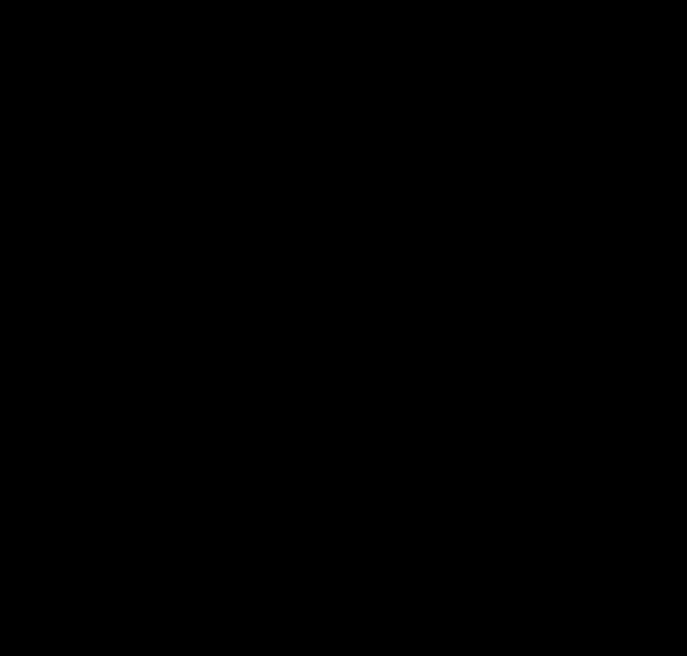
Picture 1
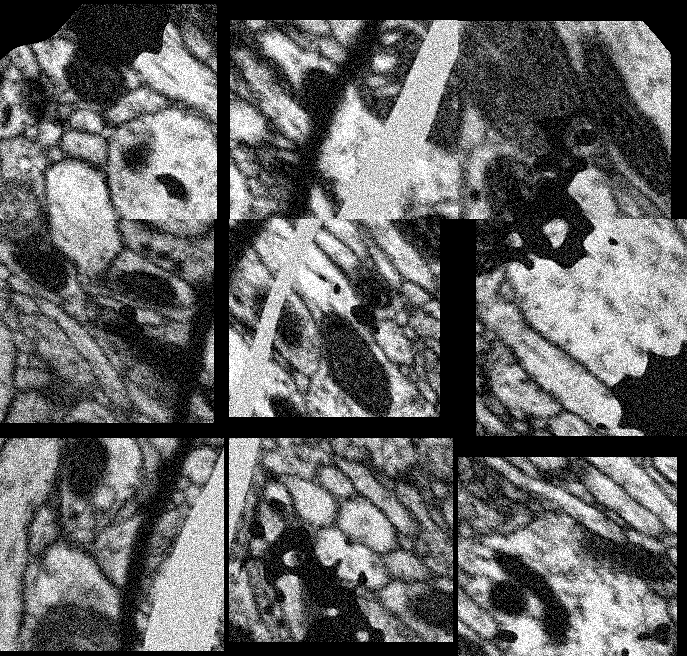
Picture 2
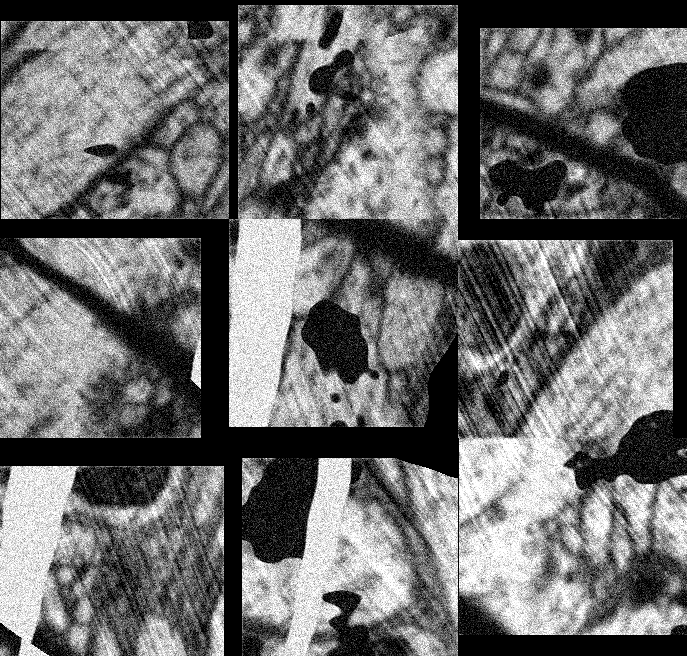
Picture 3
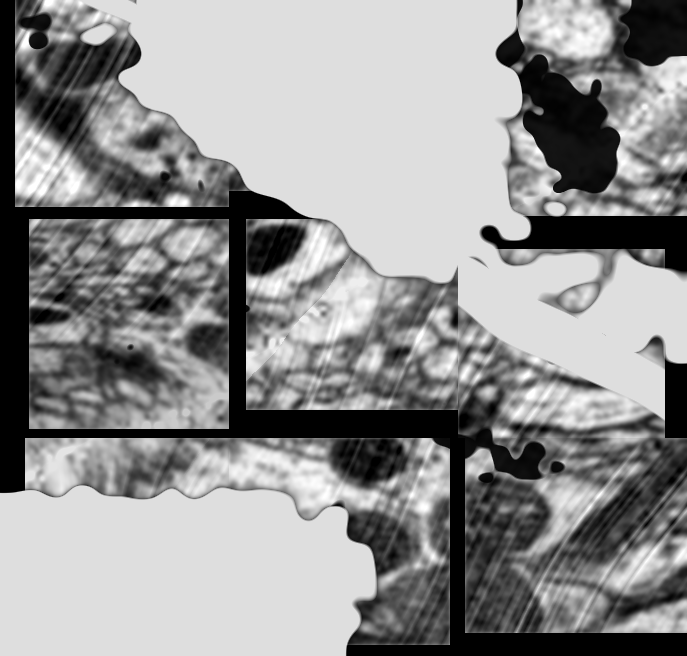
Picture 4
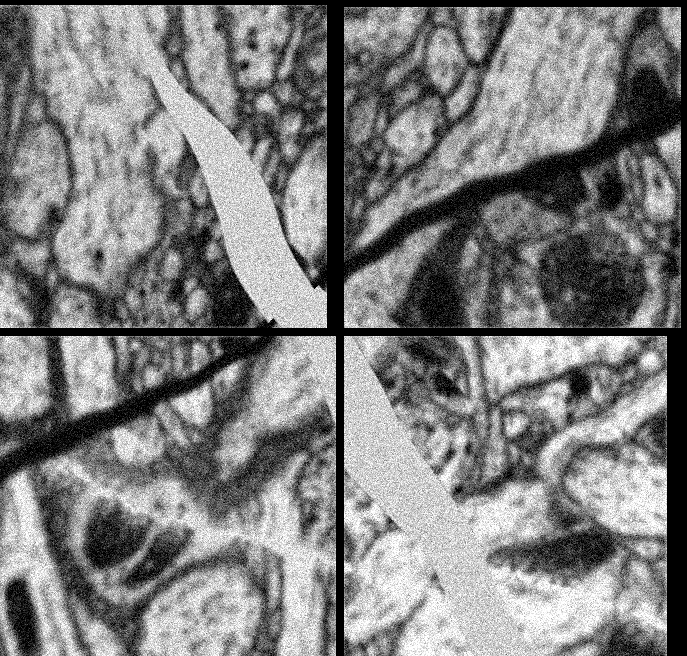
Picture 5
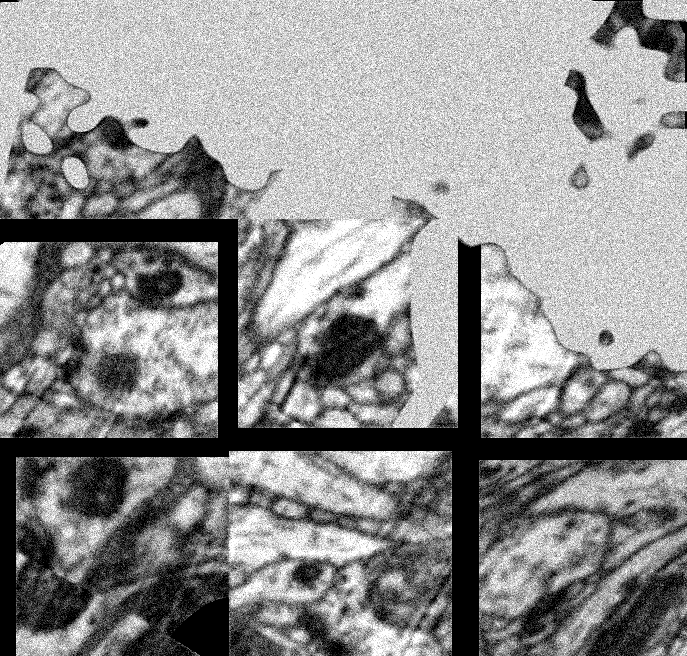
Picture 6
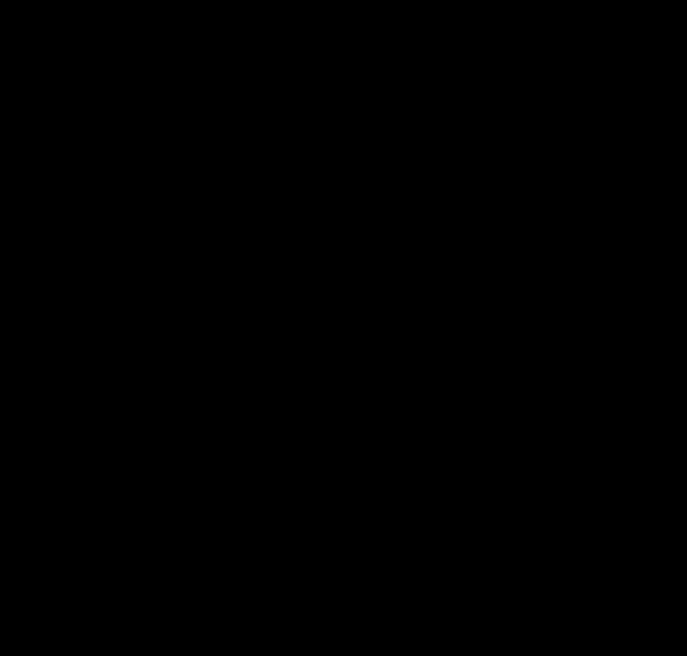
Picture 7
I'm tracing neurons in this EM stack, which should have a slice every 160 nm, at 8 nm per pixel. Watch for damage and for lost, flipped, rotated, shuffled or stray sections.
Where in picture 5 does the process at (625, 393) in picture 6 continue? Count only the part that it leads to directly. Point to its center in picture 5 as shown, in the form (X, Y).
(444, 61)

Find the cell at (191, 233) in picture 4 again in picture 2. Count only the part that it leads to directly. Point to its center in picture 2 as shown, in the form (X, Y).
(313, 501)

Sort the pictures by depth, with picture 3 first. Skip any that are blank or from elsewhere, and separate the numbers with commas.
3, 5, 6, 4, 2

